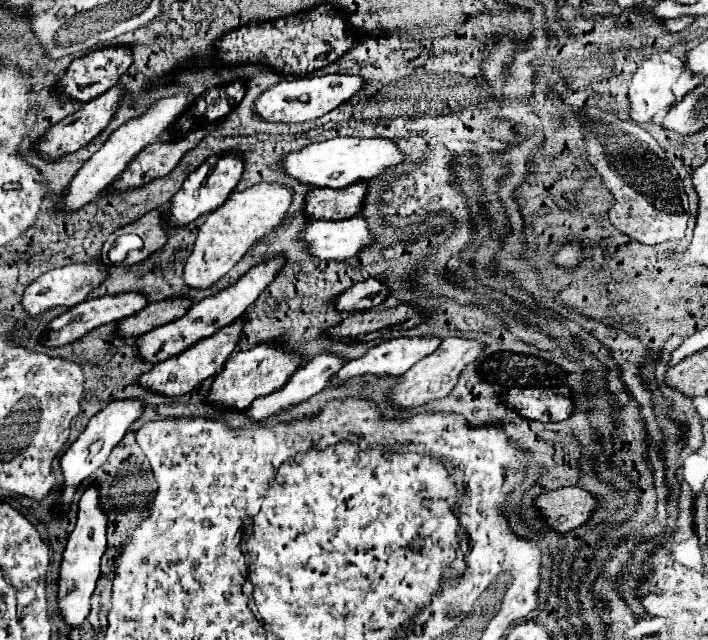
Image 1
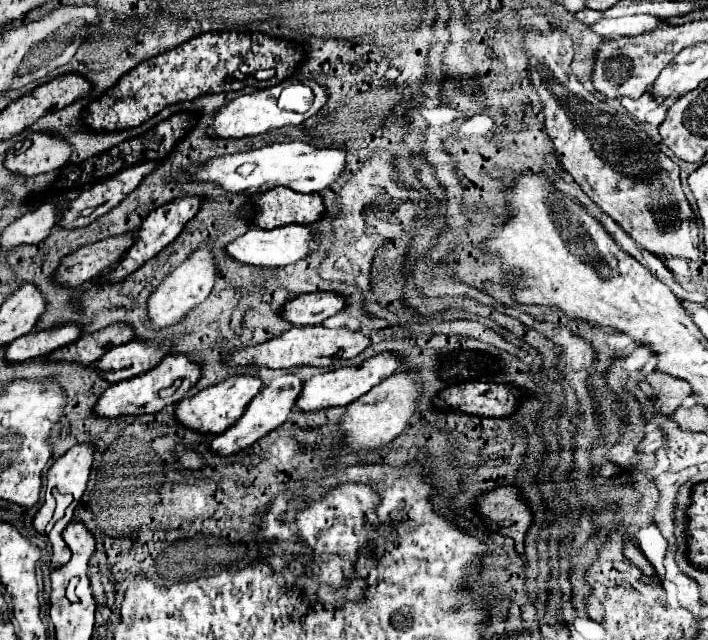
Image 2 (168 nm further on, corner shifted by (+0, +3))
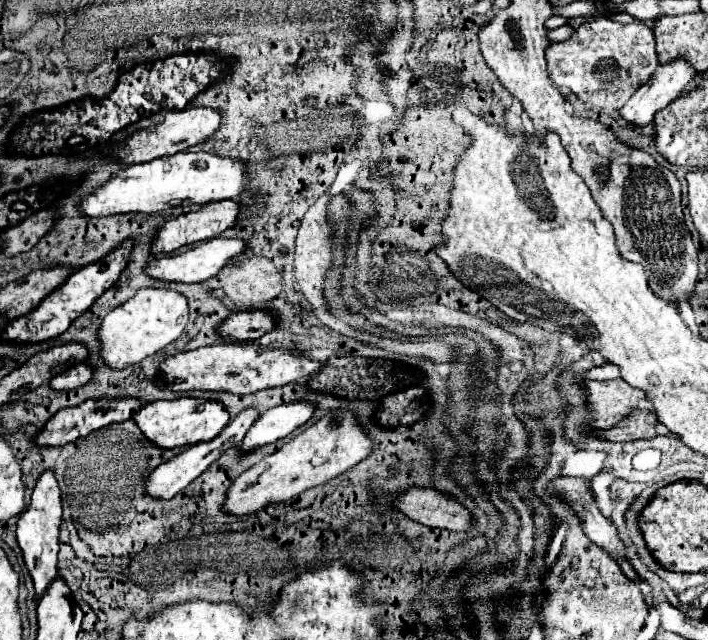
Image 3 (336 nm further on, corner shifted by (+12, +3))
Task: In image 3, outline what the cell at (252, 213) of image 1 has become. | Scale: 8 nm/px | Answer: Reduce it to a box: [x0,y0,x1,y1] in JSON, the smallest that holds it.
[100,288,188,368]

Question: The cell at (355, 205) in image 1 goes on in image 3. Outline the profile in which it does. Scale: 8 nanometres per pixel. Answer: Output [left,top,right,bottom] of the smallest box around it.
[152,200,240,254]

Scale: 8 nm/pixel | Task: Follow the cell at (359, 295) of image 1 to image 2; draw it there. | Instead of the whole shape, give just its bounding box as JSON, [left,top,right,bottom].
[280,292,344,326]

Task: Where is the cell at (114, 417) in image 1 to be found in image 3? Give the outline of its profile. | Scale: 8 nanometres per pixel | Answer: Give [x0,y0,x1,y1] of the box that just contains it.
[18,470,62,598]

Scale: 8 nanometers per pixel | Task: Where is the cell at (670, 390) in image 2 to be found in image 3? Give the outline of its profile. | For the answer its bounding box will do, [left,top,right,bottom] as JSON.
[588,378,646,428]

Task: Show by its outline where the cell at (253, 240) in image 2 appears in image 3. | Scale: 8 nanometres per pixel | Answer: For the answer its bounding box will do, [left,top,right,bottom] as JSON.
[148,238,248,282]

